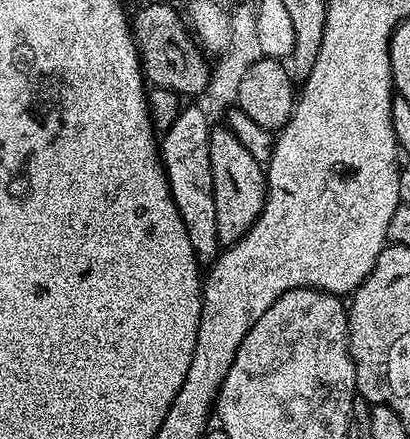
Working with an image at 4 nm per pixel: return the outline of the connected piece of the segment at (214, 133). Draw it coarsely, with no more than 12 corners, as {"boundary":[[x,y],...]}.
{"boundary":[[225,126],[209,162],[220,245],[236,244],[267,201],[264,165]]}

